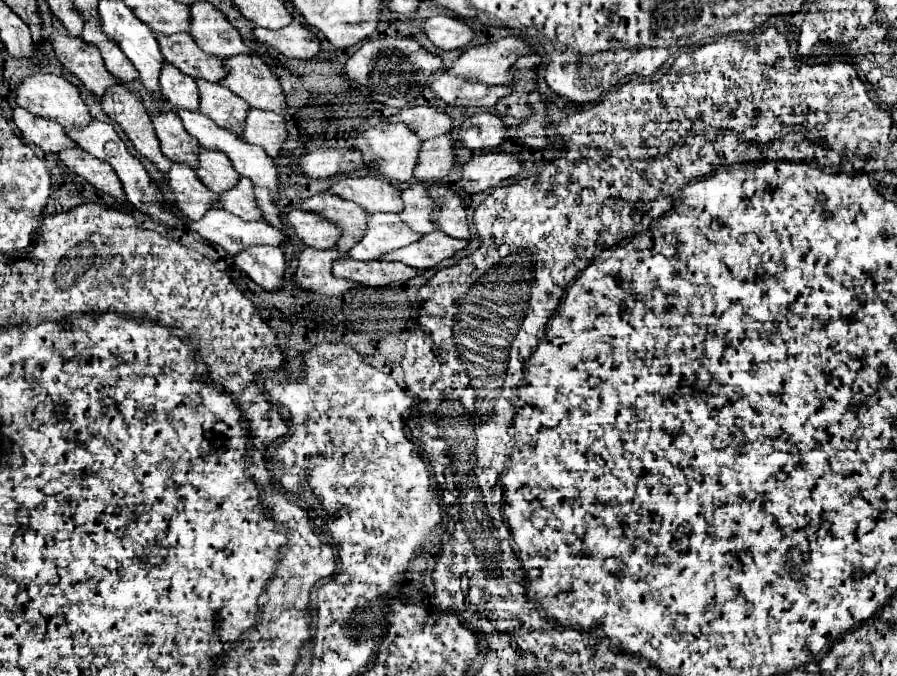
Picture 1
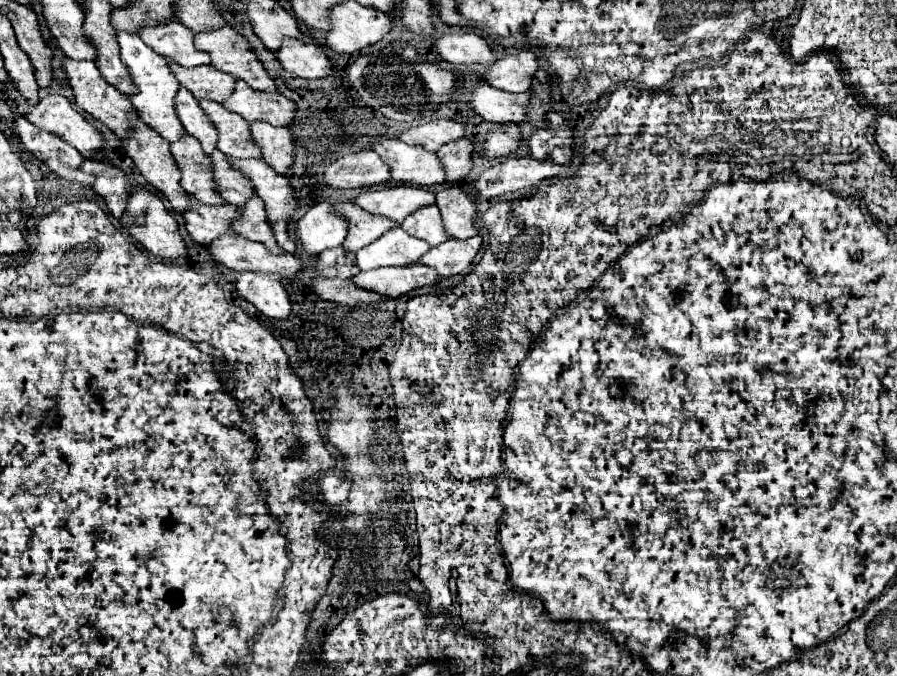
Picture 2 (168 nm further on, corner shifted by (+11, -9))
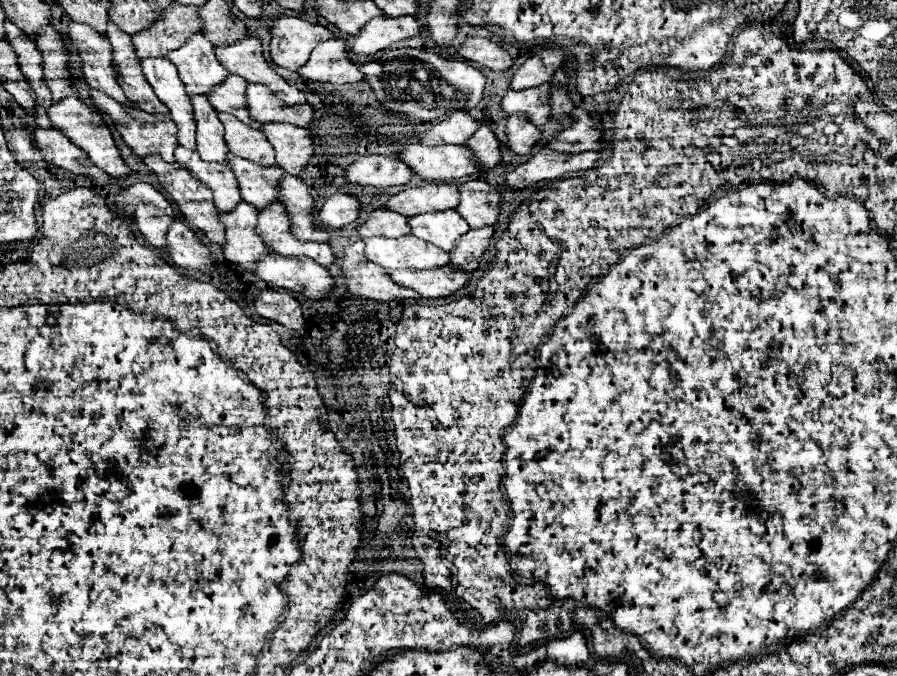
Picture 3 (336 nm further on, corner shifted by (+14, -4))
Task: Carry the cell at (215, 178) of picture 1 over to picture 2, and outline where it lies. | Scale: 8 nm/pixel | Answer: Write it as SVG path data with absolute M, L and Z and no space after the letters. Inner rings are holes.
M215 149L211 159L213 159L213 167L215 167L215 183L217 183L221 197L227 203L243 207L245 201L249 201L255 195L253 183L249 181L249 177L245 173L235 169L219 149Z

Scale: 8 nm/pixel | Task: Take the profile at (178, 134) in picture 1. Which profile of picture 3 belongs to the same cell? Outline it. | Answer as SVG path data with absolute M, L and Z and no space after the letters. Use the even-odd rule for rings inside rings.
M182 146L176 148L174 158L198 182L212 190L214 206L218 208L218 212L230 212L242 200L236 178L226 162L204 162L196 150L188 150Z

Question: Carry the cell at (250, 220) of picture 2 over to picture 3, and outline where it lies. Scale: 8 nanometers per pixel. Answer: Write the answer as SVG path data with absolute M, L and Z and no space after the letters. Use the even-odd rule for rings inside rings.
M280 202L268 204L258 212L258 236L262 242L280 256L308 256L322 266L330 266L334 262L334 254L328 244L322 242L300 242L290 234L290 222L286 216L286 208Z

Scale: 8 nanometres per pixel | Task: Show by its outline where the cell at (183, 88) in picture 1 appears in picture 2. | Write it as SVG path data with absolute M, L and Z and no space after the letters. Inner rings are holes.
M179 89L175 103L177 103L177 115L179 115L185 131L203 145L203 151L207 155L211 155L217 145L217 129L215 129L213 121L205 115L199 101L187 89Z

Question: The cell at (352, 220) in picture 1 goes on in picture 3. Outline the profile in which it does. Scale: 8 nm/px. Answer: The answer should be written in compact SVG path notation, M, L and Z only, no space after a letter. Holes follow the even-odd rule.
M372 210L366 220L356 228L360 238L370 238L370 236L390 236L398 238L404 234L410 234L410 228L406 224L406 218L398 212L392 210Z

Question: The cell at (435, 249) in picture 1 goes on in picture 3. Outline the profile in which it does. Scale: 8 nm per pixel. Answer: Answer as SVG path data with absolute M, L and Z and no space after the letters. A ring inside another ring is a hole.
M492 226L480 228L480 230L468 230L460 240L456 242L454 250L450 252L450 264L452 268L458 268L462 272L472 272L478 268L480 258L488 250L488 242L494 234Z

